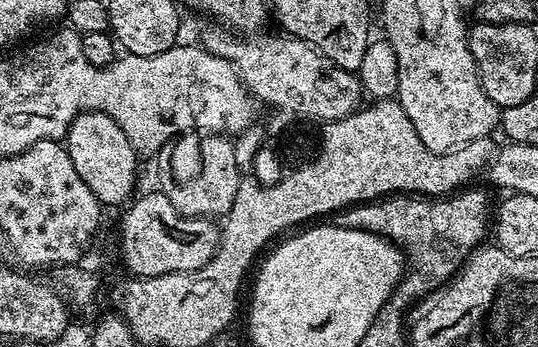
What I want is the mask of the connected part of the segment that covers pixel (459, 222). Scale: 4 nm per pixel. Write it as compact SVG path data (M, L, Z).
M461 190L440 198L420 194L390 194L364 204L354 204L335 216L340 228L354 228L374 232L377 236L388 237L403 249L407 257L408 270L416 270L421 276L421 293L426 295L455 276L465 259L491 228L491 204L481 192Z

